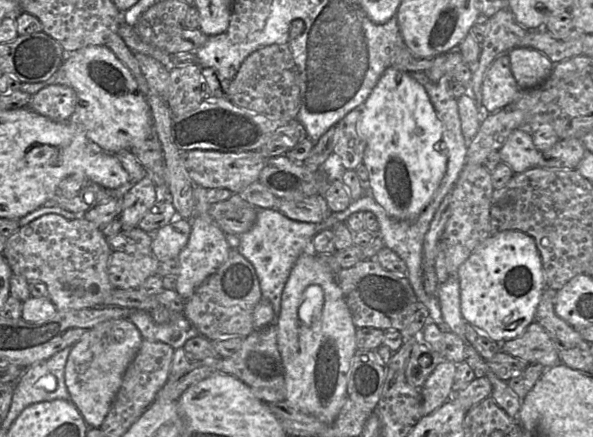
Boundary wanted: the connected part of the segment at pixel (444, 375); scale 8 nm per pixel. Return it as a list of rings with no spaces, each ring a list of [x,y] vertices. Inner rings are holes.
[[[444,360],[427,378],[420,390],[423,416],[433,413],[450,399],[457,365]]]

